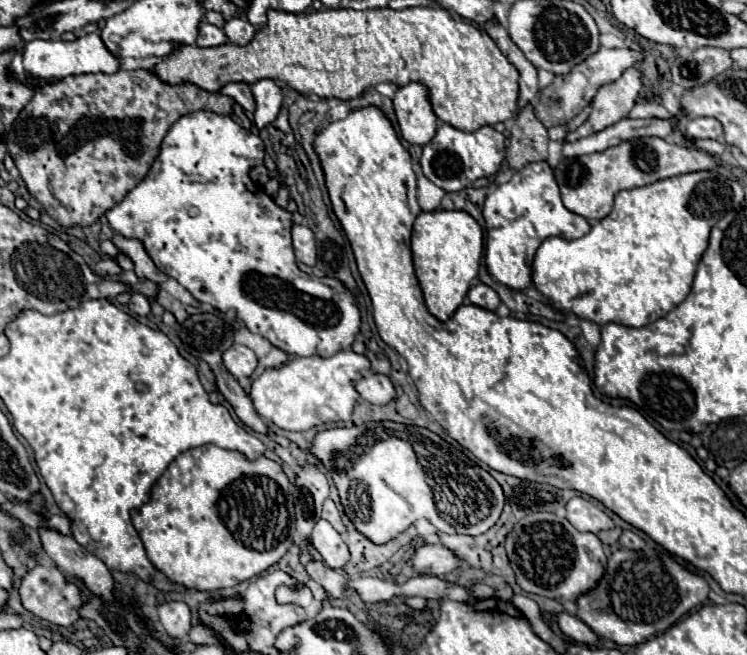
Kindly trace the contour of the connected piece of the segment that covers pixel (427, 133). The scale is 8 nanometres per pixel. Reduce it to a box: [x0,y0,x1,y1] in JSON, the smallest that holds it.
[393,83,437,145]

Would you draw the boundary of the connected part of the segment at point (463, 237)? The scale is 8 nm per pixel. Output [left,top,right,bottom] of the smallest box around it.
[411,211,483,321]

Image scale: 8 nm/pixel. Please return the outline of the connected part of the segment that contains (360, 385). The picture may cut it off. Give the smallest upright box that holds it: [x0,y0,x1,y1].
[355,373,395,405]

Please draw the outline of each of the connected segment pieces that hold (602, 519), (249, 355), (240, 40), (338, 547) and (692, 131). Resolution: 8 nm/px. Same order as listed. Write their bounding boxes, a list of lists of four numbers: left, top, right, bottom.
[[565,497,615,533],[223,345,257,379],[223,17,255,45],[311,519,349,569],[685,117,723,139]]

